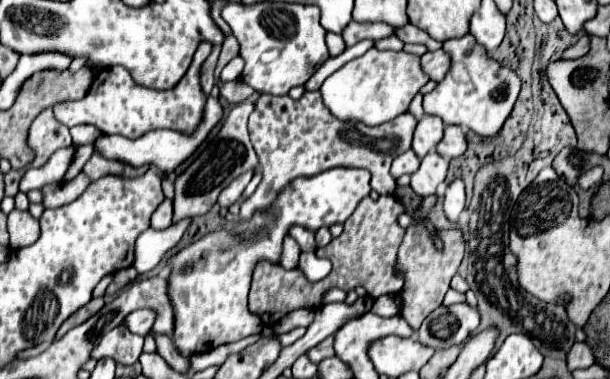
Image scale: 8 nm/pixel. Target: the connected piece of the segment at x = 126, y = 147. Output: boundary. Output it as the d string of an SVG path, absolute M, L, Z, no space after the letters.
M209 96L207 100L207 110L203 112L203 119L201 122L201 128L193 134L193 136L185 136L181 132L173 132L173 130L151 130L147 132L145 136L141 138L135 138L135 140L129 140L129 138L121 138L121 136L99 136L95 140L95 150L109 158L109 160L119 160L123 164L129 164L133 168L139 168L139 166L155 166L161 176L169 176L171 172L177 170L177 166L181 166L195 150L206 140L209 136L209 132L215 128L223 118L223 106L219 102L219 98L213 98Z

